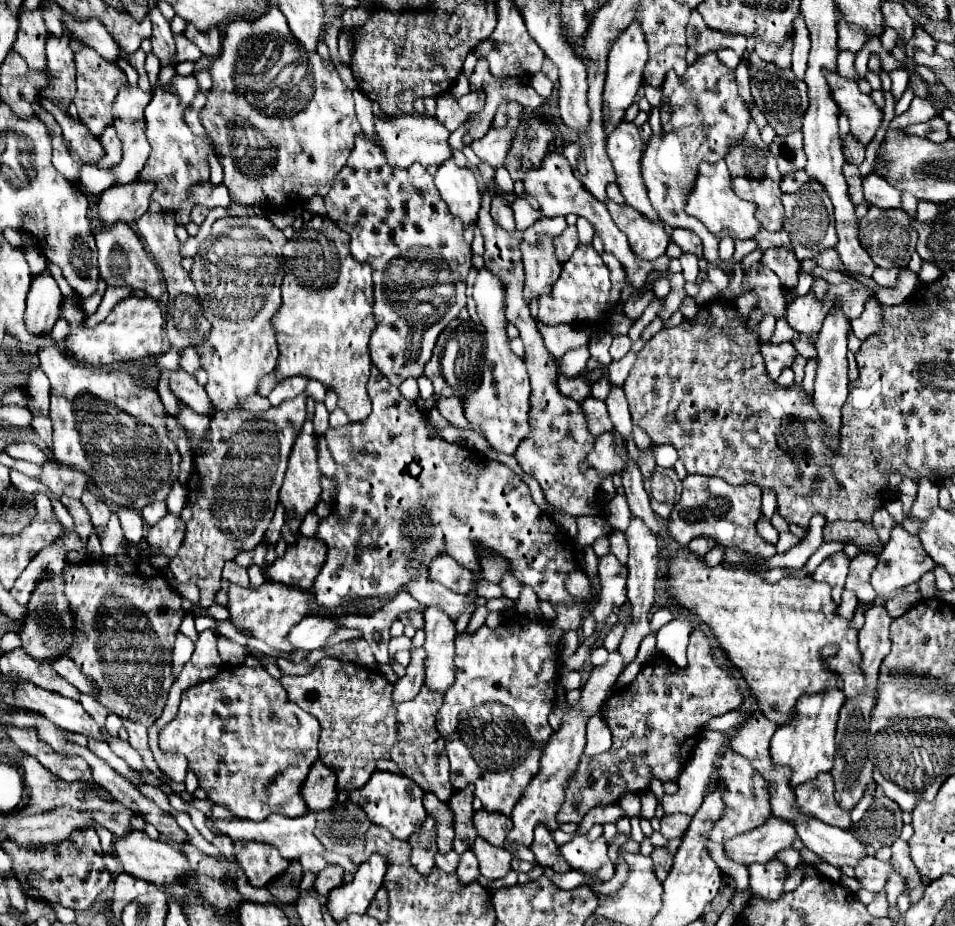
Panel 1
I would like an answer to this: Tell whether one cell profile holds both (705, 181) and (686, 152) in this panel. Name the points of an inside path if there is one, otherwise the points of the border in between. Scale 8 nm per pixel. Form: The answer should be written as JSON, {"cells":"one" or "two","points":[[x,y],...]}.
{"cells":"two","points":[[687,202],[688,192],[691,192],[692,186],[695,184],[695,177],[699,165],[702,162],[713,164],[724,160]]}

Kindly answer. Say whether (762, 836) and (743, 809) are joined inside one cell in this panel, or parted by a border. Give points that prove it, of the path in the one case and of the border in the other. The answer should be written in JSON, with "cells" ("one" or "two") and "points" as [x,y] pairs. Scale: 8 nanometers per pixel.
{"cells":"two","points":[[731,840],[737,835],[742,835],[747,833],[747,831],[762,827],[763,823],[766,823],[767,819],[770,819],[772,816]]}

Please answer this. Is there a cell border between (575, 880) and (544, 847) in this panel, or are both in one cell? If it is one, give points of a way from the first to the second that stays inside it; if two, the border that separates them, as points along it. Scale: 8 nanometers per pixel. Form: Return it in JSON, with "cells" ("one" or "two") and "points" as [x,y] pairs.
{"cells":"two","points":[[544,868],[551,868],[553,871],[558,871],[559,873],[567,873],[567,871],[570,870]]}

